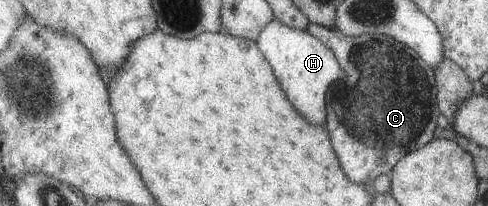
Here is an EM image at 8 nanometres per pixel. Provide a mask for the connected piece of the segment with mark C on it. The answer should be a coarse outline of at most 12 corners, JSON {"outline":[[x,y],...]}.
{"outline":[[314,23],[346,72],[328,130],[372,188],[435,139],[435,69],[386,35]]}

